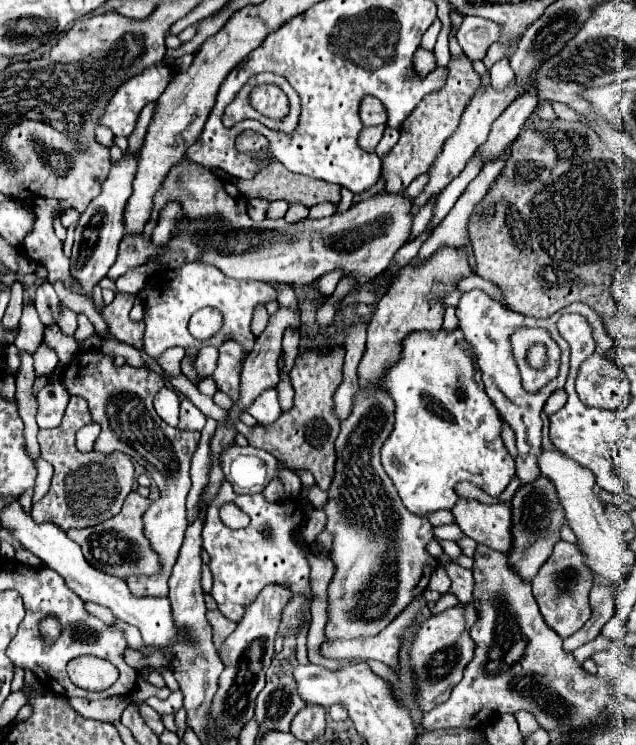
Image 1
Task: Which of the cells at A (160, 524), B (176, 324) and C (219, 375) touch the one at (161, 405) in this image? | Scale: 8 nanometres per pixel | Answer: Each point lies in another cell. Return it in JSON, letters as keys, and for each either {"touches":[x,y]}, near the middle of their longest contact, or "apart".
{"A":{"touches":[156,410]},"B":"apart","C":"apart"}

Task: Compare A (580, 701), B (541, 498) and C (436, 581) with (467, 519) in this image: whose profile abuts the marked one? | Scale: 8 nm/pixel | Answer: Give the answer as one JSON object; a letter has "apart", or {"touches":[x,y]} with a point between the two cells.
{"A":{"touches":[493,549]},"B":{"touches":[511,528]},"C":"apart"}

